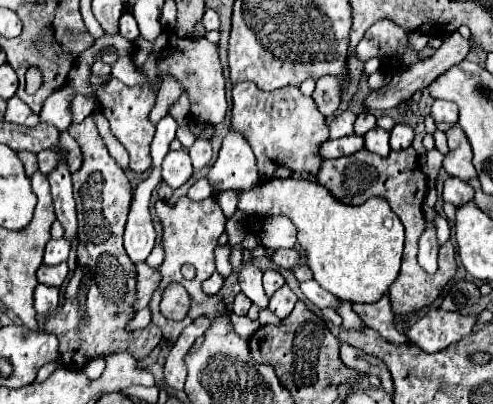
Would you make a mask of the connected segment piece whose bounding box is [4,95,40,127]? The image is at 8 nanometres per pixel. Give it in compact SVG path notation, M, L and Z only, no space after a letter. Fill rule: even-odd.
M16 95L12 99L8 99L8 109L4 113L4 121L10 121L10 123L20 123L20 125L28 125L28 127L34 127L40 123L38 115L30 111L30 107L20 101Z

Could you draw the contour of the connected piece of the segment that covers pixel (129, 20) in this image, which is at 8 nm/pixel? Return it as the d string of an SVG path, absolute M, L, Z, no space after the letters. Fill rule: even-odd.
M124 13L124 15L122 15L122 19L120 19L120 35L126 37L128 41L136 41L136 37L140 35L138 25L136 25L132 13Z

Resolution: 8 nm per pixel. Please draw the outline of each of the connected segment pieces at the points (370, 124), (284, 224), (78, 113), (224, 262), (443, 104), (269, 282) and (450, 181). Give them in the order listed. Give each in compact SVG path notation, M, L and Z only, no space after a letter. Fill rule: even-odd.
M360 113L358 117L356 117L356 123L354 123L354 131L356 131L356 135L366 135L370 129L374 129L376 127L376 117L372 115L372 113Z
M266 217L260 237L268 249L296 247L296 227L288 217Z
M96 93L92 95L76 95L72 101L72 121L80 123L82 119L86 119L94 109L98 109L98 99Z
M230 245L216 247L216 269L222 273L222 277L228 277L232 273L230 255L232 255L232 247Z
M436 99L432 103L432 117L434 121L444 121L444 123L450 123L454 125L458 121L458 107L450 101L442 101L442 99Z
M274 269L264 271L264 291L268 297L272 297L274 291L280 289L282 285L284 285L284 277L278 271L274 271Z
M448 177L446 183L444 183L444 193L442 193L442 197L444 197L446 203L452 203L454 207L460 207L460 205L464 205L466 201L472 201L474 189L472 189L466 181L462 181L462 179L458 179L458 177Z

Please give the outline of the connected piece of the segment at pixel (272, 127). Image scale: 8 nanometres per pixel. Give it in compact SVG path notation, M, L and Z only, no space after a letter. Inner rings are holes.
M236 83L232 87L232 129L242 133L246 137L246 141L250 143L254 155L256 155L256 165L258 165L258 173L262 177L262 181L266 179L274 179L280 177L280 171L286 171L286 177L298 177L298 179L306 179L306 181L314 181L320 167L322 167L322 157L320 157L320 145L324 141L330 139L328 135L328 125L324 115L316 109L316 103L312 101L312 97L304 97L300 93L298 87L282 87L276 91L262 91L258 89L254 83ZM270 161L276 165L276 173L270 173Z

